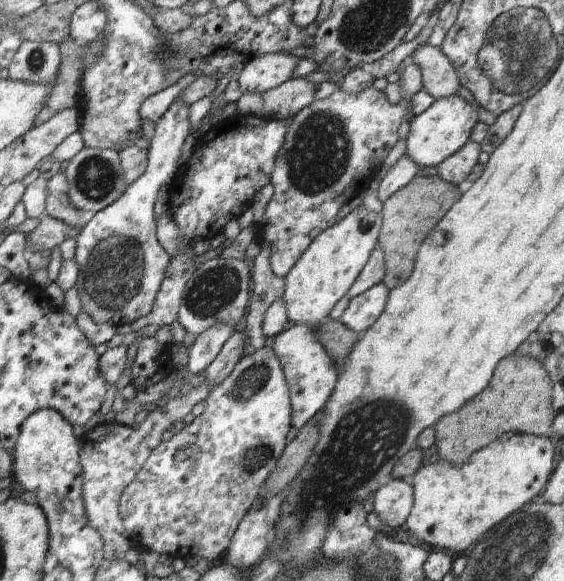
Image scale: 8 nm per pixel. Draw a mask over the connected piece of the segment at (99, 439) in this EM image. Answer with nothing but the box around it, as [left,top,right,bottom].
[79,381,210,560]

